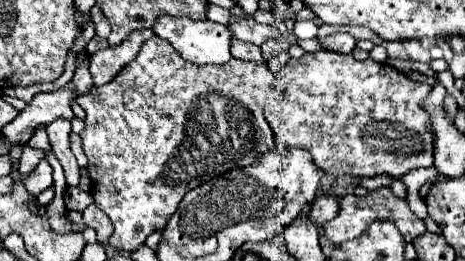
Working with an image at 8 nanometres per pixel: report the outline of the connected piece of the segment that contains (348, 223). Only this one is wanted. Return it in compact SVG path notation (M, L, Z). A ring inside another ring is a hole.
M380 188L380 190L368 192L366 196L354 196L354 194L350 194L350 196L340 198L340 212L338 212L338 216L334 220L326 222L322 226L322 230L324 230L324 236L332 244L340 244L340 242L358 238L366 230L366 226L370 226L370 222L374 222L374 220L390 220L390 222L394 222L396 228L402 232L402 236L404 236L406 242L412 242L416 236L420 236L420 234L426 232L424 222L418 220L412 214L408 202L402 200L402 198L396 198L390 188Z

